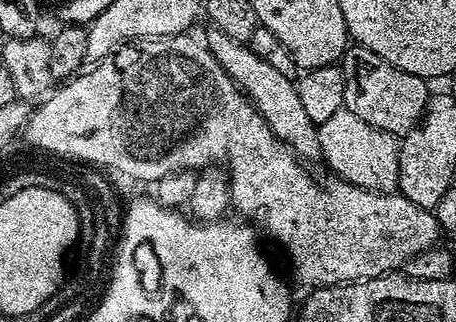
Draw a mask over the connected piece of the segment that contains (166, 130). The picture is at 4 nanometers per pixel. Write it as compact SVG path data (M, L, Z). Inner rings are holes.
M186 32L184 34L164 34L158 38L139 38L112 50L107 57L102 58L100 62L92 63L84 72L62 81L58 85L61 87L57 91L54 89L41 103L46 102L38 110L36 107L30 113L29 121L25 123L23 138L26 138L31 145L46 150L49 156L73 159L76 162L88 163L92 167L104 168L106 171L118 170L119 173L126 174L129 178L138 178L145 184L155 183L169 173L177 173L183 170L201 172L214 164L221 164L217 162L225 162L226 167L224 166L224 169L227 171L229 180L229 201L232 209L234 211L237 209L241 213L238 215L242 219L256 224L262 231L265 229L279 245L285 246L285 254L289 257L290 264L293 265L294 276L303 285L309 286L308 288L337 286L341 282L359 282L362 278L377 278L380 274L396 271L411 256L423 252L428 246L438 245L439 227L436 213L433 210L425 210L419 204L411 204L411 200L404 198L401 193L364 190L362 186L357 186L354 182L342 181L336 176L330 177L331 180L326 186L320 186L305 171L306 163L298 158L293 153L293 149L271 130L267 120L263 120L263 116L253 107L253 103L249 101L241 87L217 63L215 56L209 51L204 41L197 39L196 42L191 35L192 33Z

